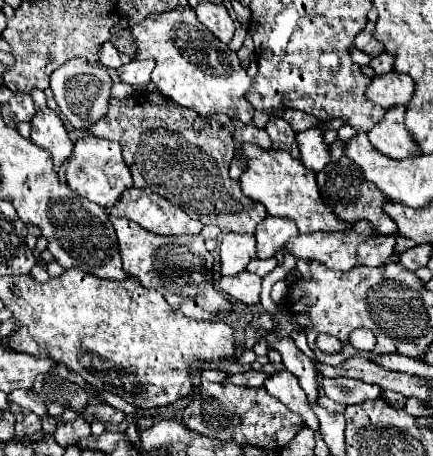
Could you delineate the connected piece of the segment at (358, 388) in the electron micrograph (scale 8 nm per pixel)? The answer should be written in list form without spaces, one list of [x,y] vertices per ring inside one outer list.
[[[336,377],[336,379],[322,379],[322,391],[330,399],[346,405],[356,405],[364,403],[368,399],[378,399],[380,397],[380,387],[372,383],[364,383],[358,379],[348,379],[348,377]]]

